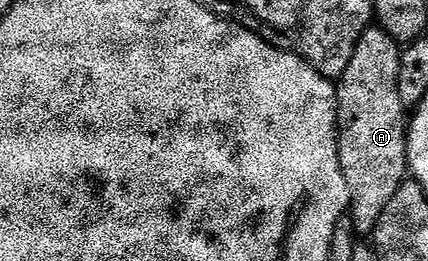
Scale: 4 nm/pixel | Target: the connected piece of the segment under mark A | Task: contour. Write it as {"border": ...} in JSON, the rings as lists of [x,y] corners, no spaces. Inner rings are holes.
{"border":[[[369,28],[362,32],[362,36],[358,40],[358,44],[354,48],[354,56],[350,56],[350,64],[346,64],[346,72],[336,82],[336,133],[340,144],[340,163],[342,164],[342,172],[346,176],[346,184],[348,191],[352,197],[350,203],[350,217],[357,235],[368,236],[375,235],[376,225],[380,223],[380,217],[384,214],[386,204],[390,204],[390,200],[394,196],[394,192],[398,192],[398,188],[409,177],[408,169],[408,124],[409,119],[406,117],[406,108],[402,104],[402,96],[398,96],[398,68],[400,67],[400,56],[402,53],[401,43],[393,40],[385,30],[379,28]]]}

